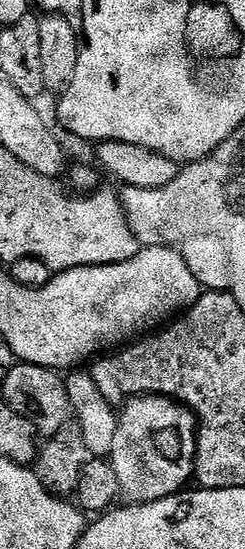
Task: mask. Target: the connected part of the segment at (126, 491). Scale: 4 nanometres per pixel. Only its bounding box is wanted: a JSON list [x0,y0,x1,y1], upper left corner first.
[112,395,198,505]

